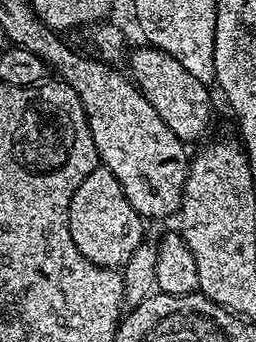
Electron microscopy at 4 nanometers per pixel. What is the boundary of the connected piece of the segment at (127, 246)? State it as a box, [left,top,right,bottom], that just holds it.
[69,165,145,268]

